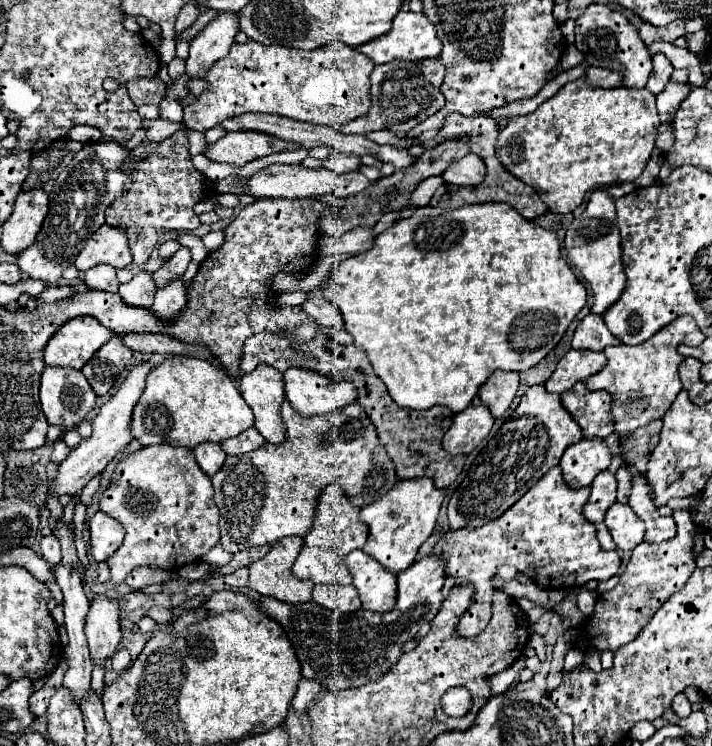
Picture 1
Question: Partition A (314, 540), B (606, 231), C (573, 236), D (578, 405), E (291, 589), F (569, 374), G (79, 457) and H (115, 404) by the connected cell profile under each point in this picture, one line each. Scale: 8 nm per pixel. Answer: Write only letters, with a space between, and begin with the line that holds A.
A
B C
D
E
F
G H

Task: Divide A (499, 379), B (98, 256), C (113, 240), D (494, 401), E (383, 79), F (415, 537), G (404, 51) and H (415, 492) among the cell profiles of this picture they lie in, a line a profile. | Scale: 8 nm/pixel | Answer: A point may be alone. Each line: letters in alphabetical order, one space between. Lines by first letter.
A D
B C
E
F H
G

